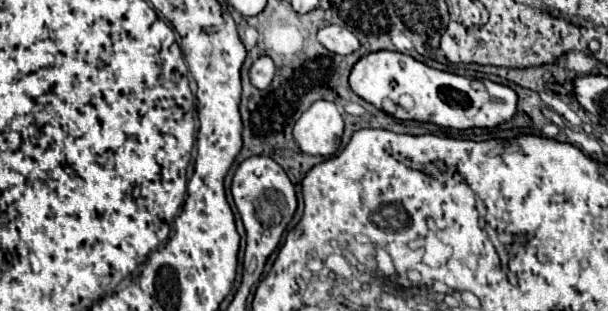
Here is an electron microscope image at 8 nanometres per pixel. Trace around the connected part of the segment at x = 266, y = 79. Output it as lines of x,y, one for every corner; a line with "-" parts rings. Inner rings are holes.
260,56
252,68
250,68
250,80
258,90
264,90
264,86
270,86
272,78
274,78
274,62
270,56

